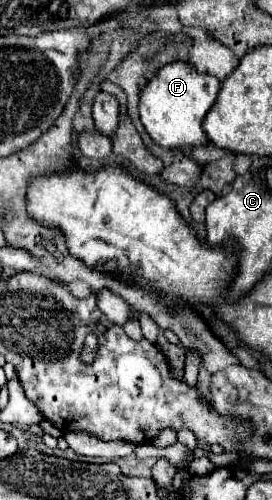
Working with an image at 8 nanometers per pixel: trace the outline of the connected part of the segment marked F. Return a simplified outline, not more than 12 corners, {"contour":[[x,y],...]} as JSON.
{"contour":[[190,62],[162,66],[138,112],[166,148],[208,144],[202,120],[220,80]]}

